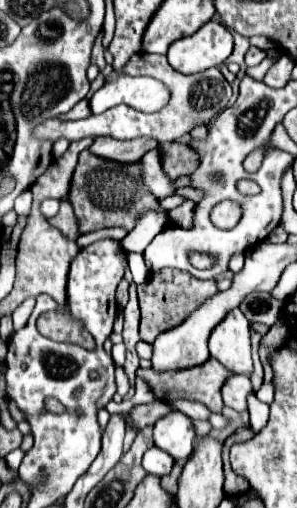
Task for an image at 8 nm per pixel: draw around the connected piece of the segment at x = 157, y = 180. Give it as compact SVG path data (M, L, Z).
M149 150L143 158L141 158L141 176L143 176L143 184L149 188L149 192L155 198L167 198L171 196L173 190L173 182L163 174L161 166L159 166L159 150Z

